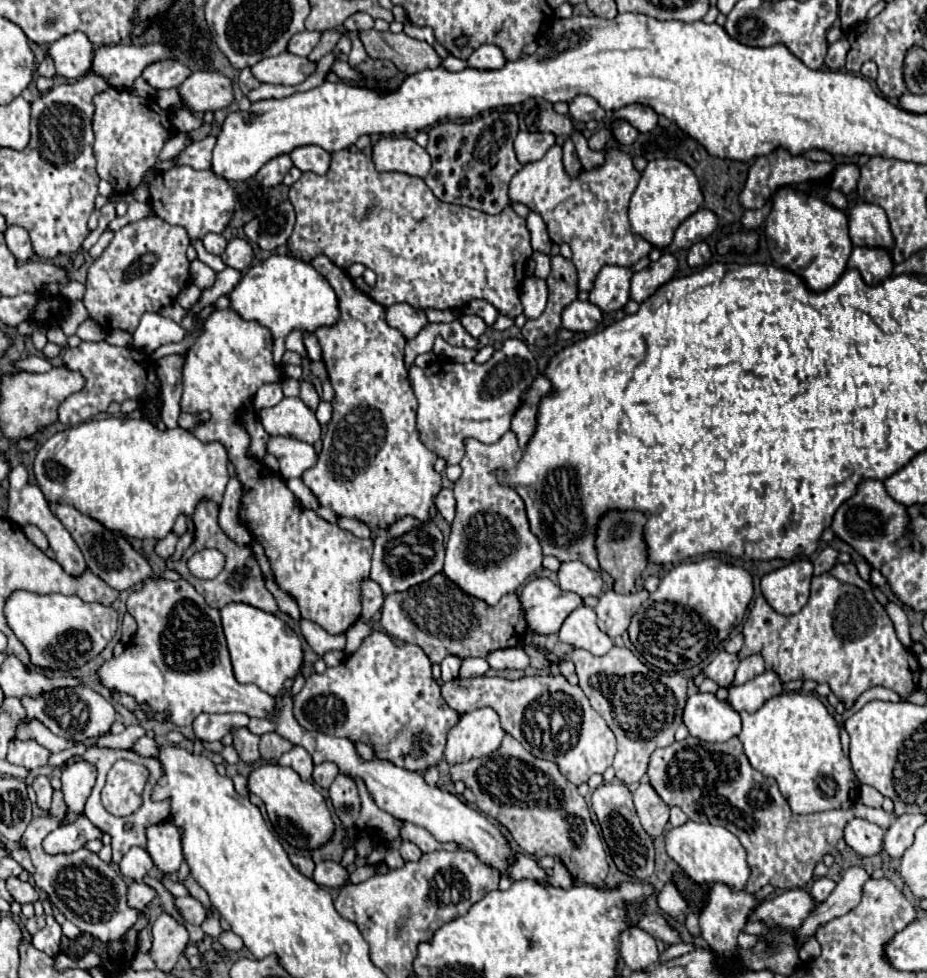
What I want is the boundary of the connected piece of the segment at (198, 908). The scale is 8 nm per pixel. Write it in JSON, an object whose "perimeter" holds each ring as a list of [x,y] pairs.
{"perimeter":[[[179,897],[179,899],[175,899],[175,905],[177,905],[181,917],[185,921],[193,923],[193,925],[201,925],[205,915],[207,915],[205,907],[197,899],[193,899],[193,897]]]}

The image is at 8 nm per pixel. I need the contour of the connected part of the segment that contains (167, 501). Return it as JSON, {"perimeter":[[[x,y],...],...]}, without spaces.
{"perimeter":[[[105,417],[91,419],[63,433],[49,437],[37,451],[33,473],[39,489],[49,503],[65,503],[75,507],[87,517],[103,523],[111,531],[135,539],[161,539],[165,537],[179,513],[191,515],[199,501],[213,499],[221,503],[229,483],[227,451],[221,443],[201,443],[193,433],[177,427],[159,431],[147,419]]]}

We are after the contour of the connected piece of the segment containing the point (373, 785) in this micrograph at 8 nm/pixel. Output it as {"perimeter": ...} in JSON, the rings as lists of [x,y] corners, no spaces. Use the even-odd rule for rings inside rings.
{"perimeter":[[[291,695],[279,699],[277,725],[279,725],[277,733],[281,737],[307,749],[307,753],[313,757],[313,765],[331,761],[331,763],[339,765],[343,775],[361,777],[367,785],[369,795],[373,797],[373,801],[377,803],[379,809],[395,815],[401,821],[407,821],[407,823],[413,823],[413,825],[427,829],[437,841],[453,841],[453,843],[473,851],[479,857],[479,861],[497,869],[503,877],[509,877],[509,867],[515,861],[515,851],[511,849],[509,841],[505,839],[505,835],[495,825],[491,825],[491,821],[483,813],[467,807],[463,801],[459,801],[457,795],[441,791],[439,787],[429,787],[419,773],[399,769],[393,763],[387,763],[381,759],[361,761],[355,745],[349,739],[339,739],[339,737],[325,735],[325,733],[317,733],[317,731],[305,731],[295,721],[295,717],[291,713]]]}

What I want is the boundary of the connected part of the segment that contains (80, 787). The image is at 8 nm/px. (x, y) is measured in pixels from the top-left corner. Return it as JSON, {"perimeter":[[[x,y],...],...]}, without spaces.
{"perimeter":[[[87,761],[73,763],[71,767],[63,769],[61,775],[61,791],[67,803],[67,811],[71,815],[83,815],[83,807],[87,797],[91,795],[91,789],[95,785],[95,767]]]}

